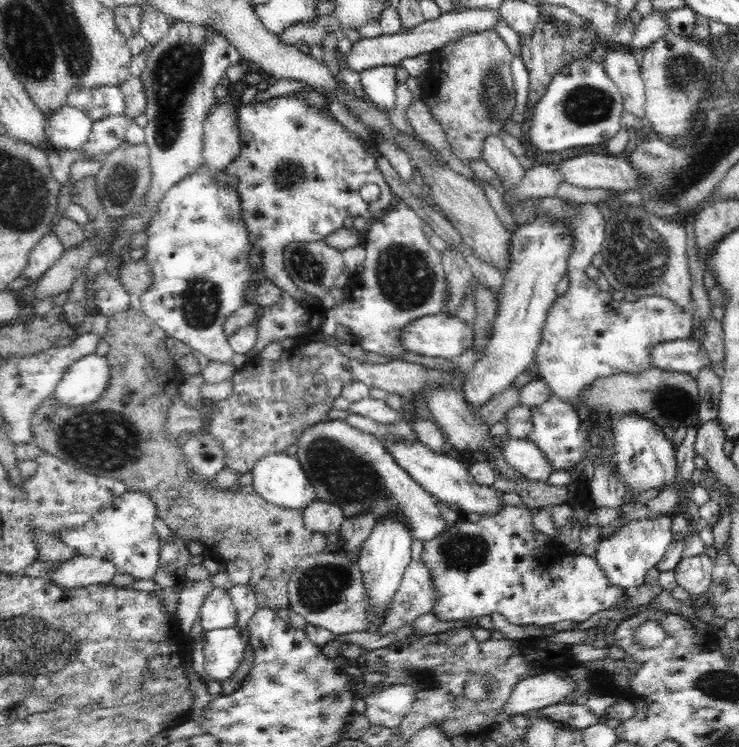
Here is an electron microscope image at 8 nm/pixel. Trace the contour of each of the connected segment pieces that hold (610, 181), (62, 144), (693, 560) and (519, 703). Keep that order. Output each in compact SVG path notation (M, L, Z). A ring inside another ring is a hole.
M603 152L580 154L562 162L563 180L577 188L606 188L608 191L636 188L642 179L636 177L628 159Z
M66 104L56 111L53 116L46 118L48 147L56 150L77 150L82 149L88 143L88 140L90 140L94 123L84 111Z
M709 551L695 557L681 558L675 567L677 584L690 595L706 594L712 584L714 560Z
M551 669L544 674L523 679L512 688L501 711L515 715L546 708L550 704L560 704L564 696L576 690L576 684L572 680L562 680Z

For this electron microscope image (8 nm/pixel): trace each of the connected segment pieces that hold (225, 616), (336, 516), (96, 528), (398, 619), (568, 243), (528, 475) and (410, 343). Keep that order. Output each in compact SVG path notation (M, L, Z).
M220 587L212 589L199 612L203 628L207 632L237 626L238 612L228 590Z
M315 500L306 506L302 513L304 513L304 525L310 531L326 536L338 532L345 521L339 506L328 504L326 501Z
M128 490L112 502L104 503L85 523L62 527L51 536L71 548L77 556L96 557L97 560L111 562L118 574L130 574L135 580L148 580L156 574L160 558L158 550L161 539L154 529L157 515L158 505L150 494Z
M410 561L393 601L383 628L379 630L380 634L395 633L400 627L411 625L416 618L434 608L433 586L424 561Z
M536 217L532 222L518 226L509 235L508 266L501 283L500 294L497 295L497 312L493 320L492 334L488 342L481 348L481 354L473 367L465 371L461 383L461 396L464 396L466 405L474 411L479 411L486 402L490 402L496 394L510 386L514 379L527 370L535 360L535 352L540 344L541 328L544 326L549 307L558 296L556 289L561 278L567 274L567 263L572 247L572 233L561 224L551 224L544 217Z
M502 438L499 448L502 449L504 459L510 465L510 469L518 471L525 479L546 481L553 473L540 449L536 448L536 445L527 438Z
M438 313L435 315L423 316L408 323L399 331L399 346L401 348L421 354L424 356L442 356L449 360L456 360L466 348L473 346L474 327L472 323L466 323L456 315Z

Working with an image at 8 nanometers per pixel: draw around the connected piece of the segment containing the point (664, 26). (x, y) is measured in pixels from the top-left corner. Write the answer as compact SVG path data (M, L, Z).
M656 10L644 17L637 25L632 42L625 48L639 55L644 48L656 42L658 36L664 31L670 31L670 25L666 21L666 11Z

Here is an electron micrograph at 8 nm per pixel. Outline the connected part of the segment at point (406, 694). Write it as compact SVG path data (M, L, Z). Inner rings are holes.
M392 686L391 689L380 690L364 700L364 714L371 725L382 725L397 730L416 697L410 686Z

